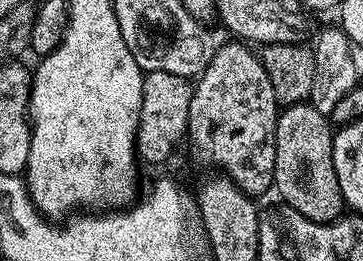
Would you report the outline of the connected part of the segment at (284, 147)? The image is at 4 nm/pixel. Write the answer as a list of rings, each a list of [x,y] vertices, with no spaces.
[[[309,101],[285,107],[276,124],[276,164],[273,189],[283,203],[313,222],[336,222],[344,214],[340,180],[336,180],[332,123]]]

